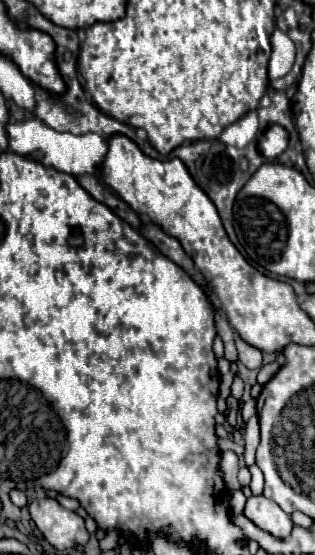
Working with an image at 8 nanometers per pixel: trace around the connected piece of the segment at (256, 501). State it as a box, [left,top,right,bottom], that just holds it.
[243,496,293,538]

